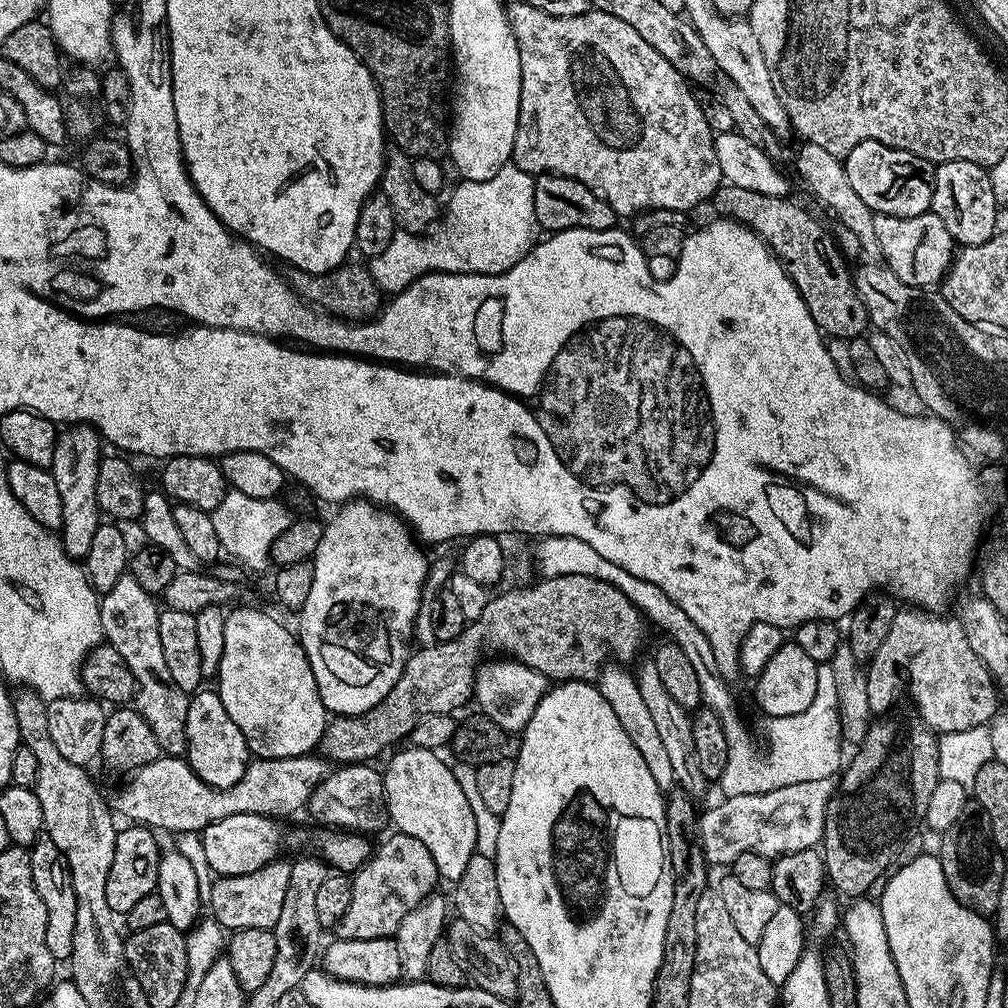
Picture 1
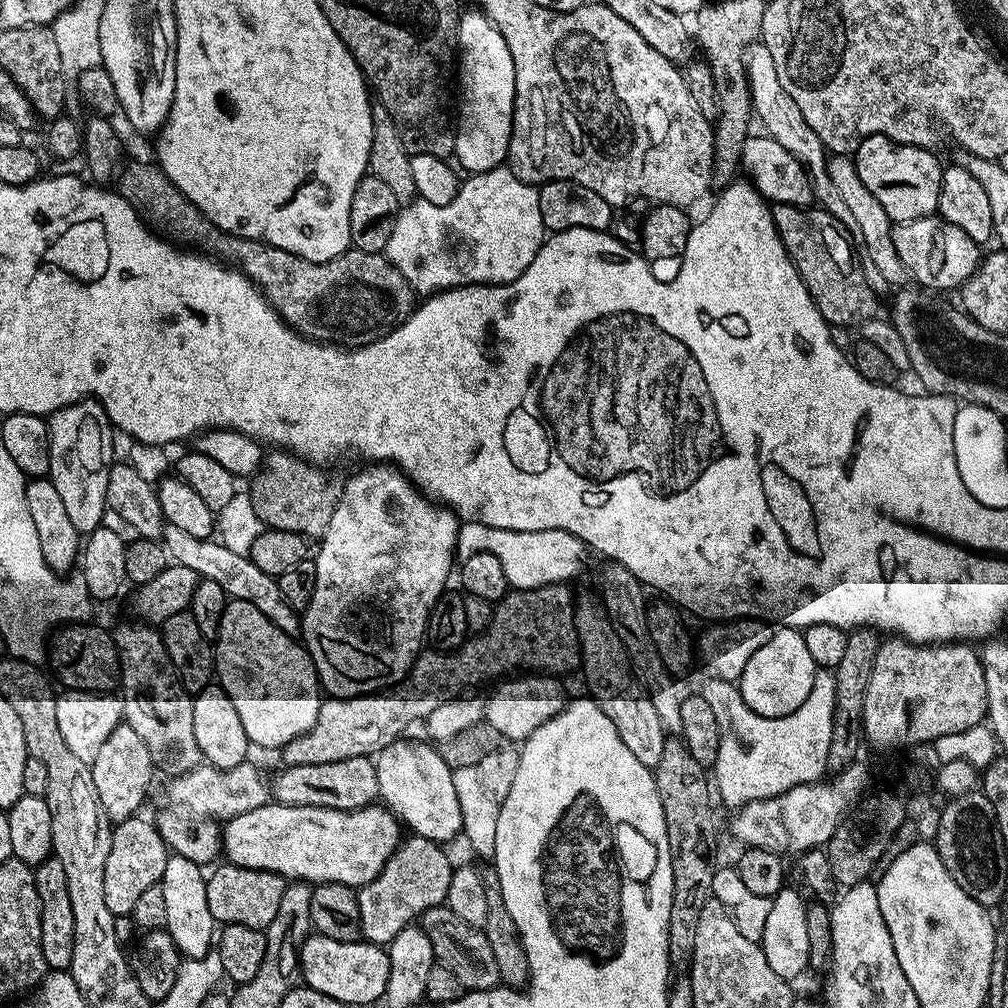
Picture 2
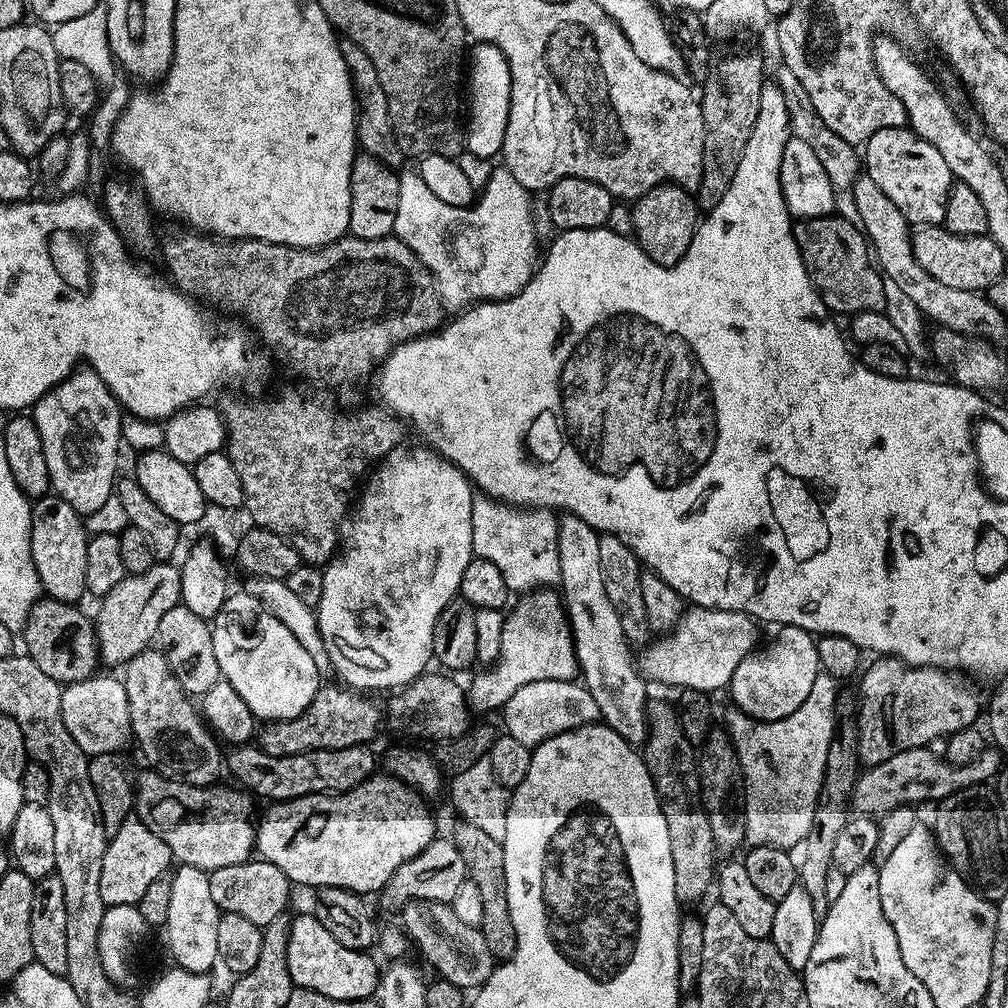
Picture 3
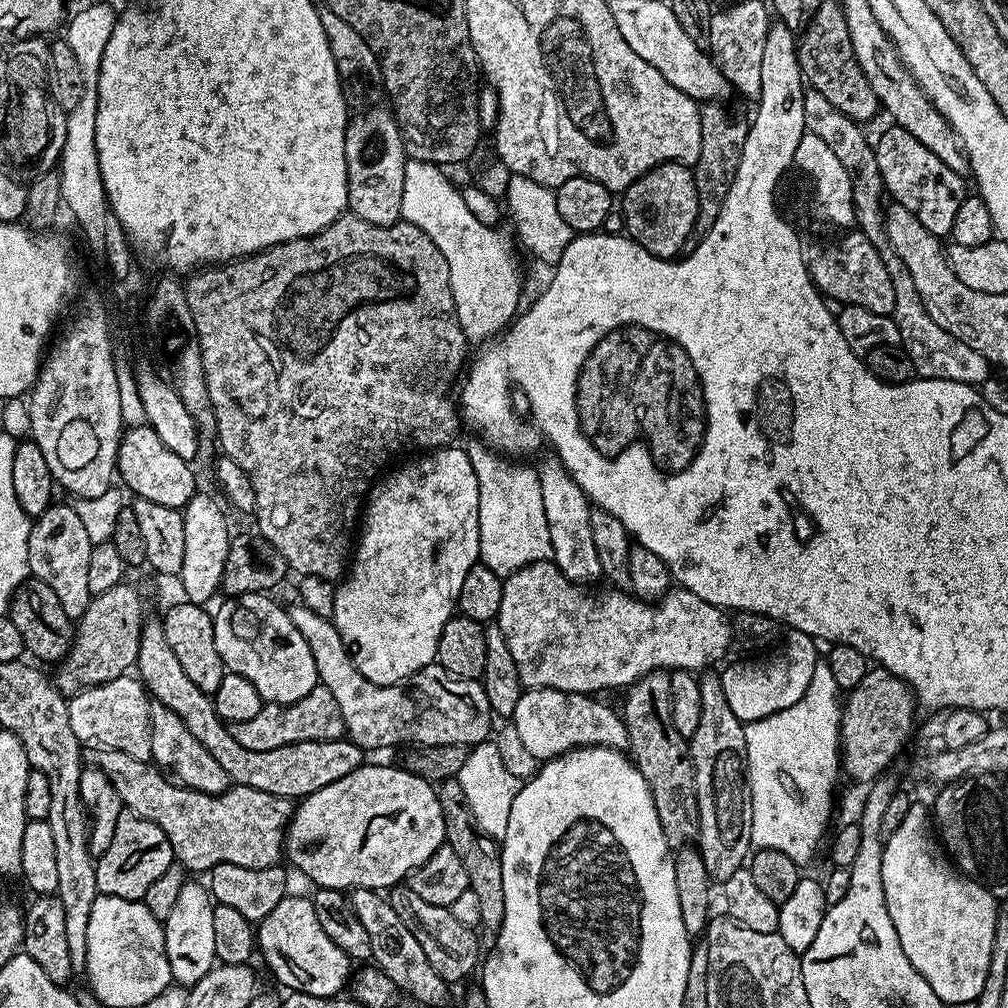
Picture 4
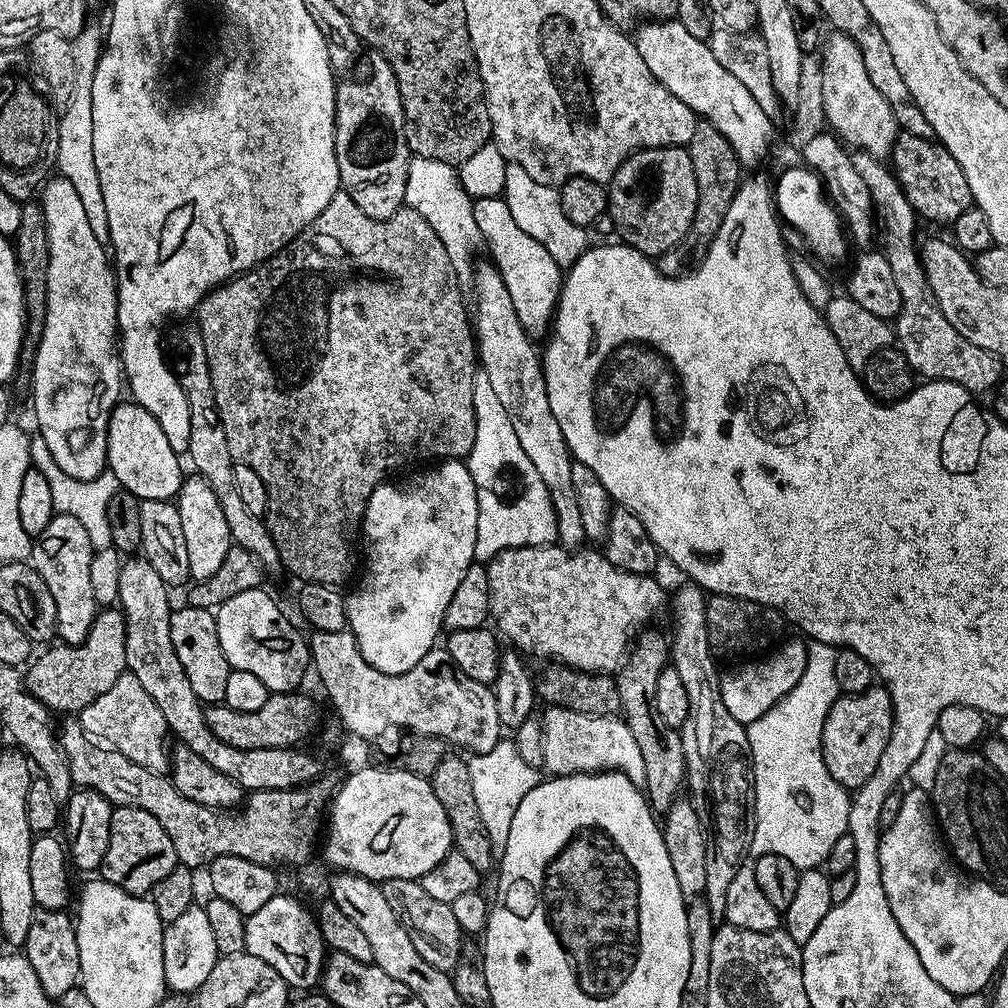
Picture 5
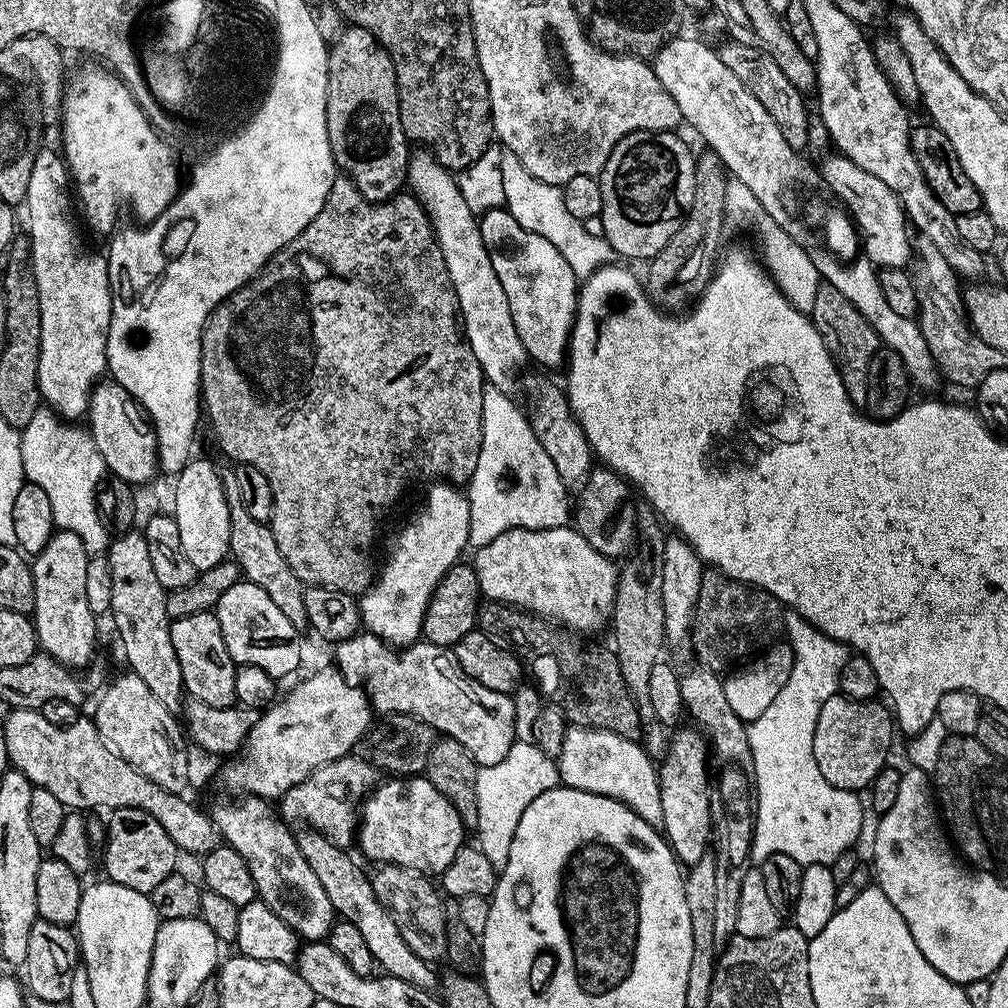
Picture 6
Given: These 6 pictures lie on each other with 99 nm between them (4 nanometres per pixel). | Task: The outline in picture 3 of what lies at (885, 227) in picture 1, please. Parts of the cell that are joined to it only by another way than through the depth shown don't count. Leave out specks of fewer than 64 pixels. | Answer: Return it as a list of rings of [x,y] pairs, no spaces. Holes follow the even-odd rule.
[[[920,226],[912,232],[914,258],[930,278],[938,278],[954,290],[983,293],[1005,275],[1006,257],[991,236],[959,236],[943,226]]]

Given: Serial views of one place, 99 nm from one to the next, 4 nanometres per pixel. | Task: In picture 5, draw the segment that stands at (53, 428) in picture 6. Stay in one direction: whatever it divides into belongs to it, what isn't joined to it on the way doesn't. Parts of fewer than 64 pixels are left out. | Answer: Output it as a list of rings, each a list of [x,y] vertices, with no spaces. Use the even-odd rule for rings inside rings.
[[[39,434],[31,437],[29,454],[31,467],[38,469],[46,478],[46,482],[50,482],[50,498],[54,498],[55,511],[61,516],[78,518],[78,522],[82,522],[82,527],[86,529],[86,534],[90,534],[93,549],[111,548],[110,522],[106,522],[106,510],[110,506],[110,498],[114,498],[114,494],[121,491],[118,478],[114,478],[114,474],[107,470],[98,474],[98,478],[93,480],[70,478],[70,474],[66,474],[66,470],[62,470],[56,465],[46,442]]]

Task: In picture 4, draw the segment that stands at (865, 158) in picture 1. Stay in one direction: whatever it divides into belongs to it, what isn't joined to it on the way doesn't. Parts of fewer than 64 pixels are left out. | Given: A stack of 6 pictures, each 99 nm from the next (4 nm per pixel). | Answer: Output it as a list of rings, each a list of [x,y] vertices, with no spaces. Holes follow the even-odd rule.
[[[895,126],[875,137],[874,147],[878,158],[878,170],[882,174],[885,193],[895,203],[906,206],[930,234],[944,238],[951,233],[954,218],[958,215],[958,206],[962,206],[966,195],[964,189],[965,177],[961,173],[950,170],[938,154],[930,154],[914,134]]]

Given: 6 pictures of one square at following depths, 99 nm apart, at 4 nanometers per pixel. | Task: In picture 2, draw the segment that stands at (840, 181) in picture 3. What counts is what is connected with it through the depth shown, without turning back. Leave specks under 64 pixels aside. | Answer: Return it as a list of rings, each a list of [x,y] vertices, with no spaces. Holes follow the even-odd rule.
[[[757,42],[748,50],[748,55],[744,57],[744,69],[748,75],[748,86],[752,90],[752,106],[754,116],[757,121],[764,123],[763,131],[774,138],[774,142],[779,142],[783,148],[790,150],[794,158],[798,158],[804,163],[804,169],[808,172],[808,177],[812,183],[812,191],[815,199],[819,201],[826,211],[840,219],[845,226],[854,225],[854,217],[850,215],[846,202],[842,202],[838,190],[834,187],[834,182],[830,182],[828,173],[829,153],[826,151],[822,138],[810,130],[806,118],[802,118],[802,110],[798,110],[798,102],[782,90],[782,82],[778,82],[778,70],[774,70],[774,58],[770,58],[770,50],[762,42]]]

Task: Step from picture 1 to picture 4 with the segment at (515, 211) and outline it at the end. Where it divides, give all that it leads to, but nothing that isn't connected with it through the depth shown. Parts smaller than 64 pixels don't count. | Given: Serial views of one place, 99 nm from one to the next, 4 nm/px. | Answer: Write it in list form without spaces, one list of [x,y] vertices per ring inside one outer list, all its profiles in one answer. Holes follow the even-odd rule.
[[[409,159],[402,178],[403,223],[418,226],[446,258],[450,266],[455,313],[469,345],[478,346],[497,335],[515,319],[520,304],[522,280],[514,252],[513,235],[485,225],[469,212],[463,193],[448,181],[443,167]]]

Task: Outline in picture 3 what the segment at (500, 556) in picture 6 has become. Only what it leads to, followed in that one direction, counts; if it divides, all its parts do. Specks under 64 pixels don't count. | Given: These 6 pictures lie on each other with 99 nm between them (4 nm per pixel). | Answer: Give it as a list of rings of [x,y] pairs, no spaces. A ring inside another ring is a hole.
[[[551,587],[533,590],[527,594],[521,595],[516,605],[511,605],[512,613],[509,611],[504,617],[504,625],[502,626],[501,652],[495,664],[485,667],[482,672],[478,673],[472,680],[472,685],[467,685],[466,695],[467,703],[470,705],[471,711],[476,712],[492,712],[503,709],[506,702],[510,702],[510,698],[516,691],[522,690],[522,686],[530,686],[530,682],[550,682],[551,680],[576,680],[578,676],[578,663],[576,661],[576,644],[572,640],[572,627],[568,624],[568,613],[564,610],[564,601],[559,591],[553,590]],[[689,607],[676,628],[653,639],[641,656],[639,653],[640,675],[653,685],[669,684],[675,690],[693,688],[716,694],[719,688],[727,689],[731,685],[738,662],[757,647],[756,628],[757,621],[745,612]]]

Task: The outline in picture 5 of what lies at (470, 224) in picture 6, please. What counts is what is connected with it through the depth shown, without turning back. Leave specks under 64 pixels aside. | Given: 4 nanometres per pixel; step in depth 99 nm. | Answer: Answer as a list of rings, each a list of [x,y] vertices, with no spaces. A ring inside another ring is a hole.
[[[477,263],[474,268],[474,335],[478,364],[482,375],[490,378],[494,395],[502,401],[502,407],[510,418],[510,426],[514,426],[514,434],[518,434],[518,443],[522,450],[526,450],[526,458],[534,462],[534,470],[538,470],[542,482],[546,482],[546,490],[554,506],[557,541],[569,550],[576,550],[583,545],[580,543],[585,543],[586,537],[582,530],[578,497],[574,494],[574,461],[558,426],[558,418],[554,418],[554,410],[550,410],[542,356],[538,348],[532,345],[535,343],[522,322],[518,322],[518,313],[514,310],[514,302],[510,302],[510,293],[506,291],[506,282],[502,282],[502,274],[498,274],[495,263],[487,263]]]

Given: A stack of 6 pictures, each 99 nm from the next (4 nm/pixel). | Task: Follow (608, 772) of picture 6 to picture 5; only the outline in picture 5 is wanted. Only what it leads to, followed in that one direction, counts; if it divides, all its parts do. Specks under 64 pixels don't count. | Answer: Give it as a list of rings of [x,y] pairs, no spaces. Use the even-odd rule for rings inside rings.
[[[555,706],[543,710],[545,773],[552,776],[573,776],[583,772],[620,772],[630,778],[630,782],[643,785],[646,765],[642,763],[642,750],[623,718],[616,714],[582,714],[578,710]]]

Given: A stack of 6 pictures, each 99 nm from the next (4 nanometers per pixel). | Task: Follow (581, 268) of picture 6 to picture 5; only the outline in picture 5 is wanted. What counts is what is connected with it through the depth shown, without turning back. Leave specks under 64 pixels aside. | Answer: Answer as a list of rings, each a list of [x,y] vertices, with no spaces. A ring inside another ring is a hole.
[[[507,163],[505,168],[506,180],[502,199],[506,202],[506,206],[510,206],[510,215],[514,217],[514,222],[518,222],[518,227],[526,230],[530,238],[536,238],[538,242],[542,242],[542,246],[546,246],[550,258],[558,262],[561,270],[571,268],[590,246],[589,229],[578,226],[570,222],[570,218],[566,218],[562,210],[559,187],[534,182],[534,178],[530,178],[530,174],[526,174],[526,170],[522,170],[522,166],[517,164]]]

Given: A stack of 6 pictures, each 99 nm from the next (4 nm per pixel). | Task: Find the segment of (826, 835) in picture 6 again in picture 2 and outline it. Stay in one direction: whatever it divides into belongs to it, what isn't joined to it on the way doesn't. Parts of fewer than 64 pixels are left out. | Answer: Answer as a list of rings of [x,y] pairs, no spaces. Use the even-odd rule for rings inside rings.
[[[817,671],[810,698],[806,698],[794,714],[778,718],[754,714],[754,710],[746,706],[739,687],[733,681],[715,678],[705,681],[702,695],[714,709],[714,719],[720,731],[714,788],[719,803],[721,800],[728,810],[738,809],[751,800],[774,798],[799,784],[813,784],[828,772],[836,701],[836,678],[831,671]]]

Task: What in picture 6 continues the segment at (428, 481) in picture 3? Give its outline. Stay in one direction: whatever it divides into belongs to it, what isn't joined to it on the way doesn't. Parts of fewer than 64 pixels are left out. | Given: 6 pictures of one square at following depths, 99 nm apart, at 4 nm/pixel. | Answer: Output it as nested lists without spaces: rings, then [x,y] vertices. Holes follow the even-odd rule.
[[[451,482],[431,485],[424,509],[401,530],[392,544],[388,561],[382,564],[371,588],[359,597],[363,627],[393,646],[415,644],[424,630],[424,615],[436,587],[468,548],[470,506],[468,497]]]

